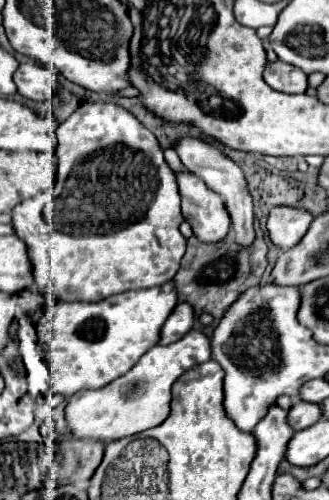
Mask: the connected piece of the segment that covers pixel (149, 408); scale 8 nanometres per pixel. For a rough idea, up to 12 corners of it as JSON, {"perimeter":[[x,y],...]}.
{"perimeter":[[191,330],[119,380],[69,398],[79,440],[115,442],[169,416],[173,382],[211,358]]}

